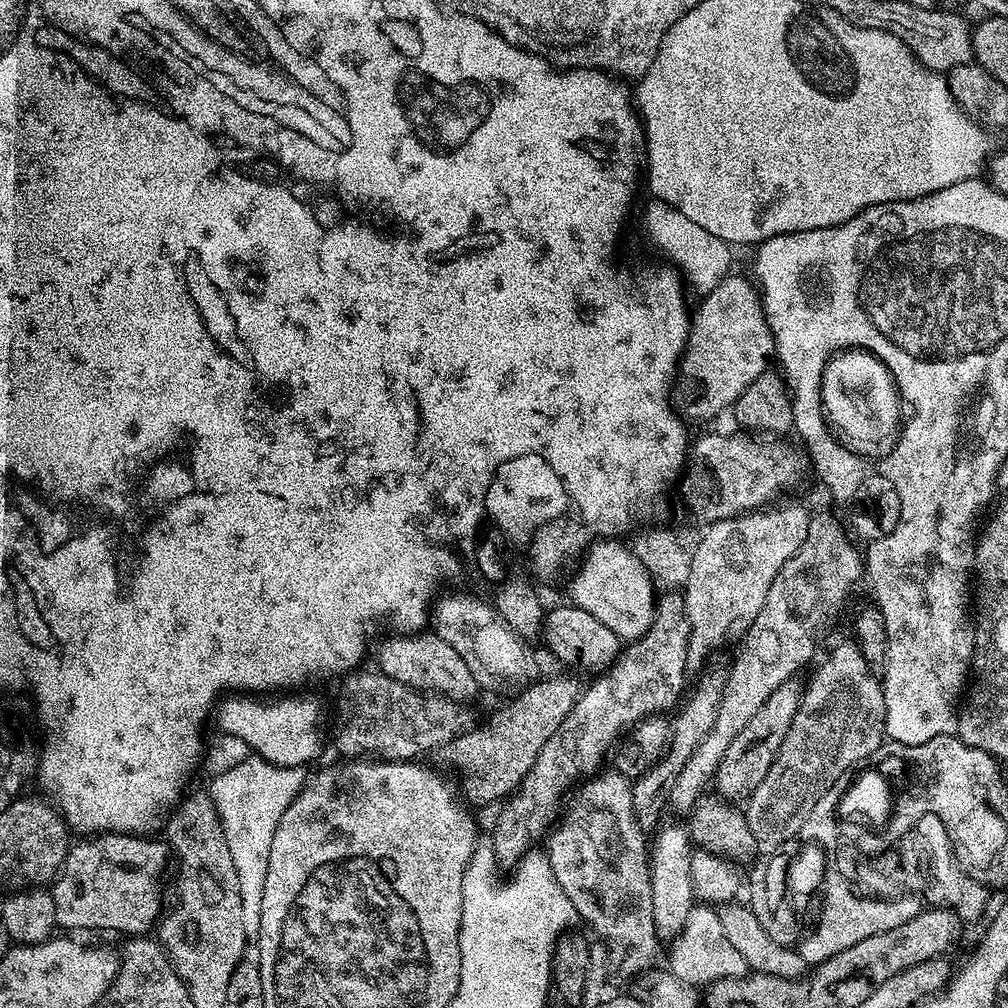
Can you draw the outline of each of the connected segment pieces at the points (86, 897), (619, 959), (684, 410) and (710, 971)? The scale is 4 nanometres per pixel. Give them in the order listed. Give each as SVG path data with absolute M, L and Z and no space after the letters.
M105 832L80 838L77 844L75 841L50 884L57 925L61 929L109 928L112 932L132 932L128 934L151 933L161 915L160 879L170 861L170 848L163 839L148 839L152 838Z
M619 770L604 771L585 779L571 793L572 801L570 796L558 823L547 833L546 855L558 878L558 886L562 886L566 898L575 906L577 917L581 921L589 920L596 936L608 945L613 974L620 982L628 982L657 963L656 951L662 947L662 941L656 935L654 924L654 898L648 869L650 840L644 837L642 820L632 801L633 781Z
M735 274L725 276L722 282L718 282L718 286L714 286L714 290L703 293L701 300L704 301L697 308L695 305L691 313L688 342L684 346L684 355L680 357L678 383L674 388L678 411L681 417L689 421L712 420L719 412L727 413L743 391L770 368L768 359L770 361L773 359L776 343L764 317L760 293L755 283L747 275L745 276L735 276Z
M712 906L693 907L690 918L686 918L686 926L671 941L668 952L667 967L672 969L674 975L682 978L682 982L707 986L727 976L743 976L749 971L746 958L738 954L738 949L730 942L722 930L720 913Z

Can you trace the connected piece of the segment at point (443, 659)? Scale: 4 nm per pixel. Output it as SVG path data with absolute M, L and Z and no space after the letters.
M416 630L402 635L406 636L392 636L381 642L379 671L413 688L431 690L453 698L472 696L478 691L474 674L470 674L470 666L466 666L466 662L462 662L462 657L454 651L454 646L442 642L435 631Z

